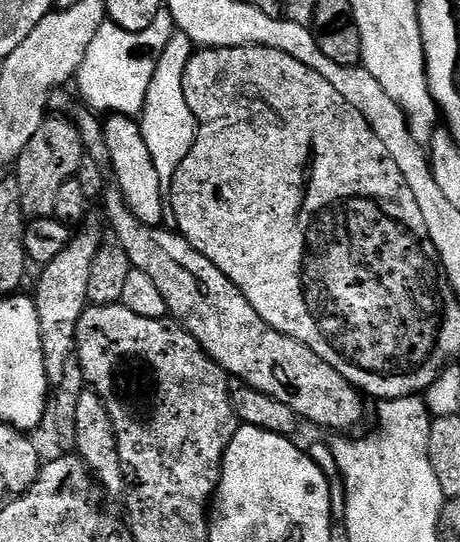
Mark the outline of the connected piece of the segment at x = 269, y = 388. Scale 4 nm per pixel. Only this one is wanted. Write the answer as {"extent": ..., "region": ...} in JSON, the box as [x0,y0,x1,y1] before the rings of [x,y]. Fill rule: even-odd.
{"extent":[107,210,365,434],"region":[[[126,210],[109,213],[107,220],[115,231],[114,243],[125,250],[125,254],[129,254],[131,267],[141,270],[141,274],[149,274],[149,279],[157,286],[161,298],[165,298],[170,319],[176,320],[186,332],[193,334],[193,338],[207,351],[209,358],[213,358],[213,362],[217,362],[228,377],[236,381],[239,379],[240,385],[261,390],[261,394],[269,394],[269,398],[277,402],[285,402],[289,410],[296,412],[306,423],[308,420],[319,428],[332,428],[335,434],[343,434],[346,433],[343,432],[346,428],[358,426],[359,411],[365,403],[359,389],[354,388],[341,374],[337,374],[337,370],[333,370],[333,366],[329,366],[325,358],[313,354],[309,346],[297,342],[297,338],[289,338],[273,330],[273,326],[264,322],[261,314],[257,314],[257,310],[249,306],[245,294],[241,294],[241,290],[237,290],[237,286],[233,286],[233,282],[229,282],[229,278],[221,274],[221,270],[217,270],[217,266],[213,266],[213,262],[209,262],[205,254],[193,250],[193,246],[178,231],[170,227],[167,229],[167,226],[150,228],[145,222],[141,222],[141,218]]]}

